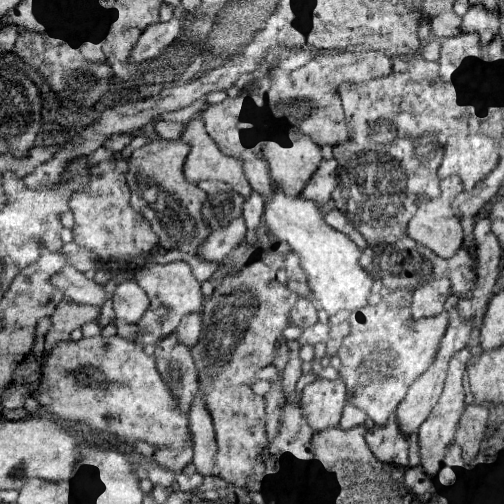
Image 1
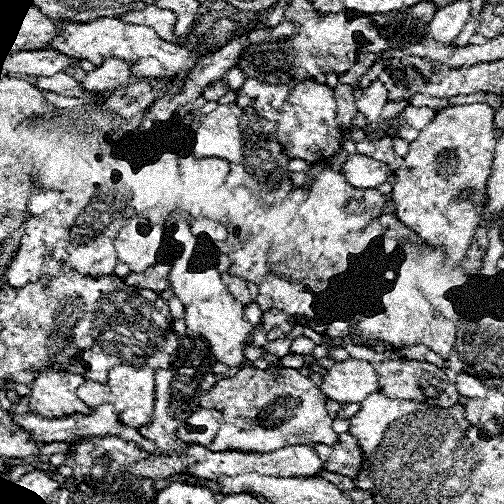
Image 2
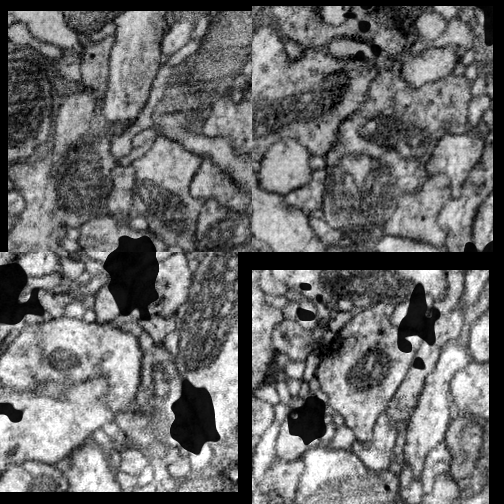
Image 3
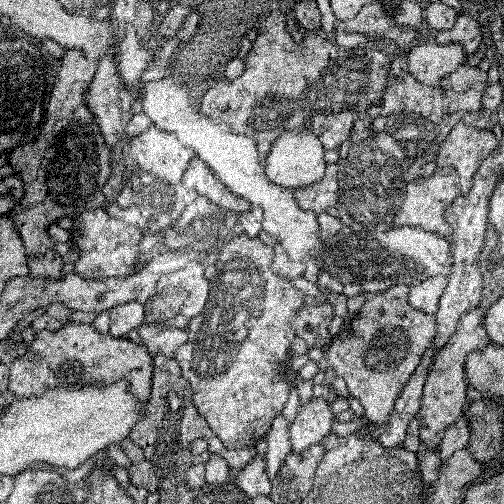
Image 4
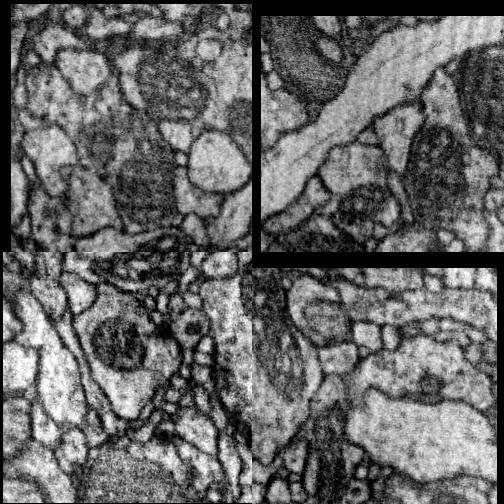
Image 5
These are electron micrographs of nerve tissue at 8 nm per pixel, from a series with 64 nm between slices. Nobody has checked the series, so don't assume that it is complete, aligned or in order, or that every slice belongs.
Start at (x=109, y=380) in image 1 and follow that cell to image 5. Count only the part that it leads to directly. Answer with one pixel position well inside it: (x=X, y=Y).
(x=432, y=371)

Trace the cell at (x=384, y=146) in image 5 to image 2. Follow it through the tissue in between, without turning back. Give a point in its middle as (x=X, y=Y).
(x=138, y=46)

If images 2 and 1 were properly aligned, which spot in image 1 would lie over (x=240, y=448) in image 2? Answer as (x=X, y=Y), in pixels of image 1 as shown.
(x=430, y=342)

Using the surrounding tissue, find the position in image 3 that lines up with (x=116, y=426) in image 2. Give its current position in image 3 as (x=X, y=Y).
(x=455, y=228)

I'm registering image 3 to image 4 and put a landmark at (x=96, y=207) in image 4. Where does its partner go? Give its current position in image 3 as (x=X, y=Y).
(x=104, y=217)

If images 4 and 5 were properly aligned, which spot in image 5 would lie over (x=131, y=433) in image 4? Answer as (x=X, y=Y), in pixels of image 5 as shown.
(x=365, y=449)

